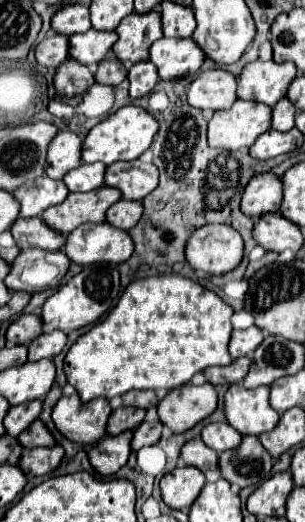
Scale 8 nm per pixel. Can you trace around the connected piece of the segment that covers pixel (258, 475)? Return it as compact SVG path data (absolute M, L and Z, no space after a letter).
M244 435L238 449L220 453L220 471L226 481L242 487L258 487L272 475L274 459L256 435Z

